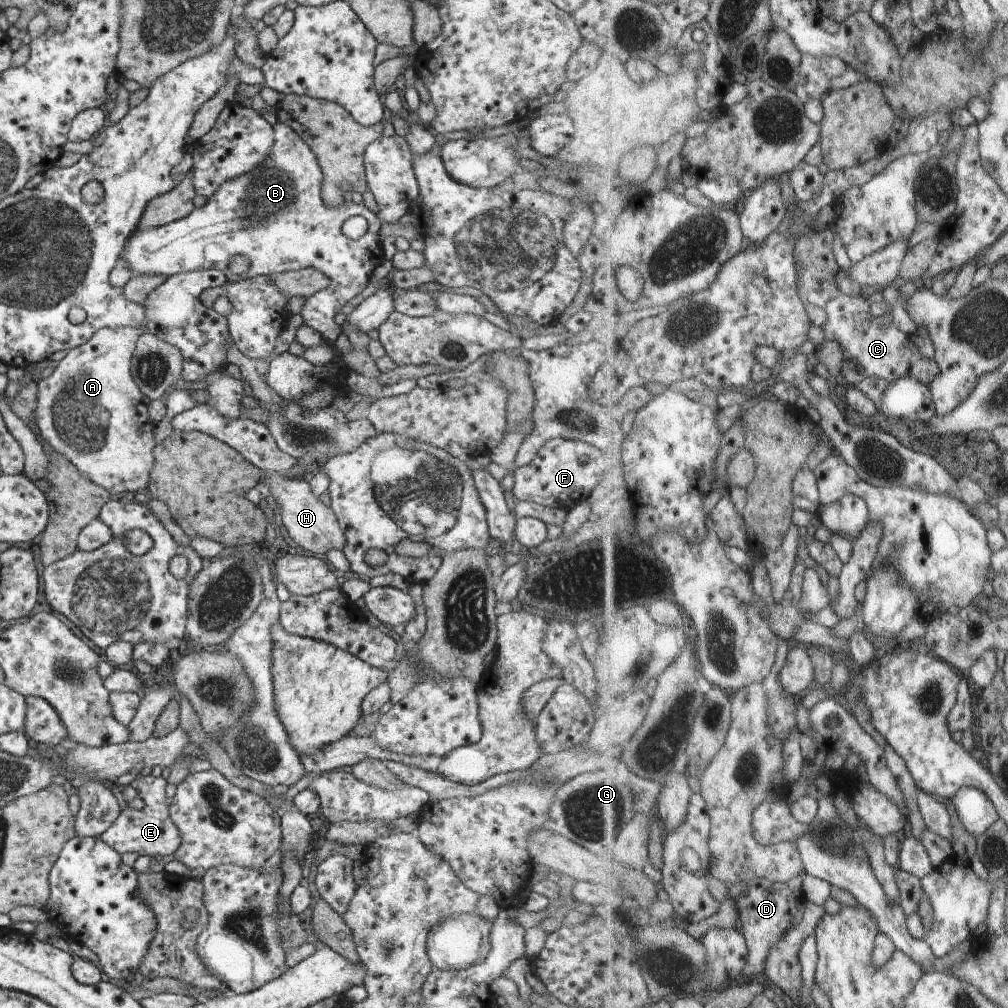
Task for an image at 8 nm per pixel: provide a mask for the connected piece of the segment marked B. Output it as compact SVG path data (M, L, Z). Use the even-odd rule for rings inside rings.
M279 121L273 125L274 138L272 150L266 156L266 160L255 168L224 182L218 192L208 199L205 206L195 208L188 216L176 222L162 227L153 227L150 230L142 230L133 234L126 245L121 257L126 260L126 266L130 268L130 274L137 276L162 276L172 277L179 273L189 271L220 270L228 278L228 282L240 282L259 275L272 276L276 273L298 271L312 267L330 278L331 284L324 290L316 292L307 298L302 306L300 316L304 319L304 325L320 333L323 341L334 344L343 333L342 327L335 324L335 315L339 314L347 302L358 295L368 284L372 272L385 260L381 252L378 232L381 222L376 214L366 208L364 202L356 204L352 200L345 199L340 206L327 206L321 196L323 185L323 173L316 154L302 141L301 134L286 124ZM348 216L364 216L370 224L369 232L358 241L351 241L344 237L341 228ZM237 256L244 256L250 262L250 270L230 276L230 262Z

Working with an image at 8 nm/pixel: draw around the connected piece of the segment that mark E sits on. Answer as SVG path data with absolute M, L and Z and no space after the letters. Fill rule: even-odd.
M156 771L150 776L142 776L131 783L132 787L139 793L144 801L142 810L134 810L127 807L121 811L117 821L108 828L99 838L104 840L108 846L113 847L118 854L130 852L144 856L162 856L174 853L182 842L178 826L170 818L170 808L166 797L167 780Z

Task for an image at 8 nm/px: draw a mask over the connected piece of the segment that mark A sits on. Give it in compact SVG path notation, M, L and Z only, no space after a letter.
M129 326L98 330L88 342L68 350L50 377L38 383L39 394L33 405L34 426L43 443L62 454L90 482L104 487L113 498L122 497L127 491L136 494L146 488L154 465L157 445L150 428L147 401L130 373L136 344L144 332L142 328Z

